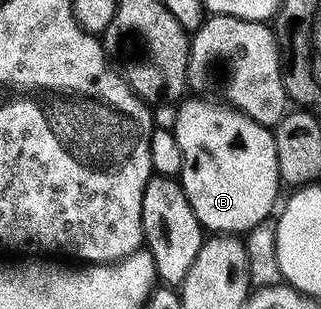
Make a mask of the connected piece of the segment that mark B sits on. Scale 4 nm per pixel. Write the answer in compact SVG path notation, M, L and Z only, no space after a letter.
M208 98L192 99L196 100L185 99L177 107L174 129L178 150L182 154L178 179L190 202L190 210L194 210L200 227L209 233L247 234L254 226L258 226L273 215L277 207L276 195L279 194L280 188L282 189L274 150L273 129L267 124L259 124L257 120L252 120L223 103L213 102Z

